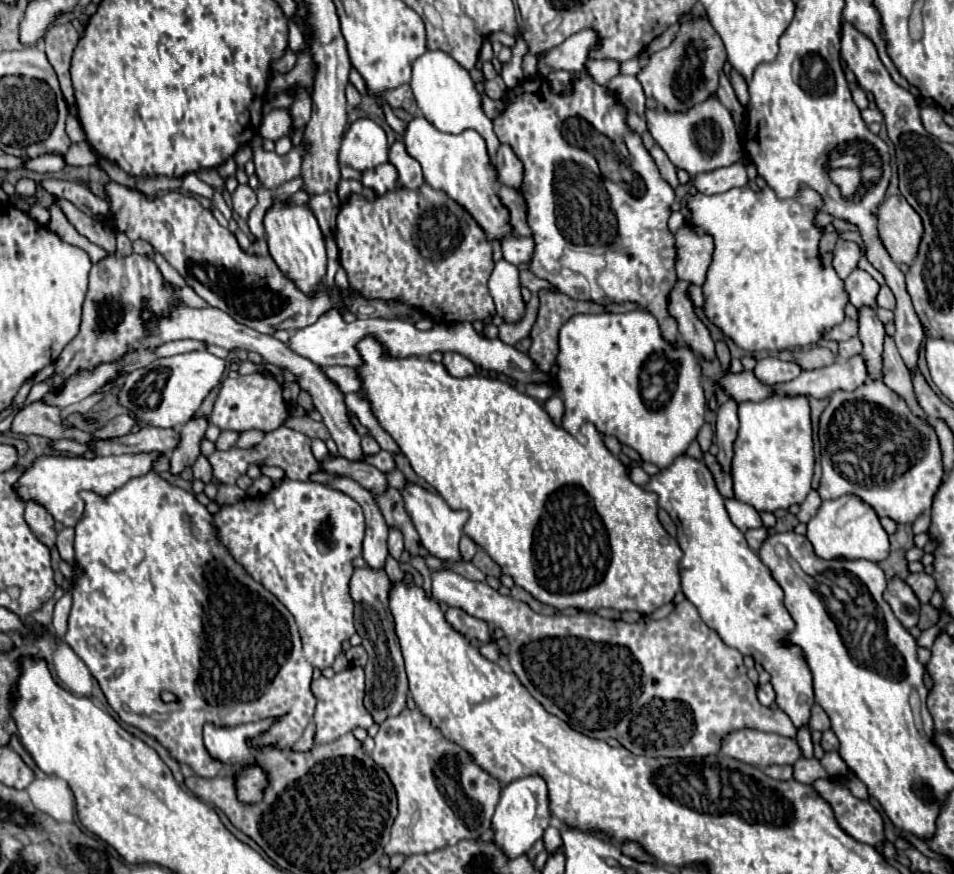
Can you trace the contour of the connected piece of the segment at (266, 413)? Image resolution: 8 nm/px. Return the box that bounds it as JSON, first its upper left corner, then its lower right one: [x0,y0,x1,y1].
[212,372,288,432]

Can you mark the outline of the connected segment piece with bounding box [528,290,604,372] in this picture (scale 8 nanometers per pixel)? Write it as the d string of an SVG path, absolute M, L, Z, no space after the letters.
M548 290L540 292L540 310L536 324L530 332L532 346L528 356L540 366L540 370L548 372L558 356L558 330L568 318L576 314L598 314L604 308L590 300L574 300L566 294L552 294Z

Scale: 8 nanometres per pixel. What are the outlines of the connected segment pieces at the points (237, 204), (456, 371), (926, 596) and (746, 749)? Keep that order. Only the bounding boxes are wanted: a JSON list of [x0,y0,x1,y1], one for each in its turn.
[[232,184,256,218],[442,352,476,378],[906,572,936,604],[722,728,802,768]]

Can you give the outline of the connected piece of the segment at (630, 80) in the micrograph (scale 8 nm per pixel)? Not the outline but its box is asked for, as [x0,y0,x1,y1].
[608,76,646,114]

